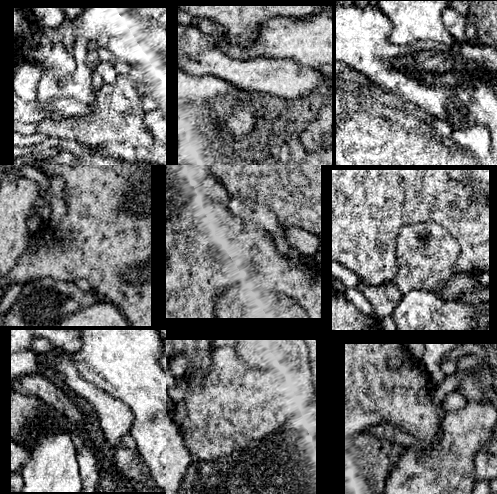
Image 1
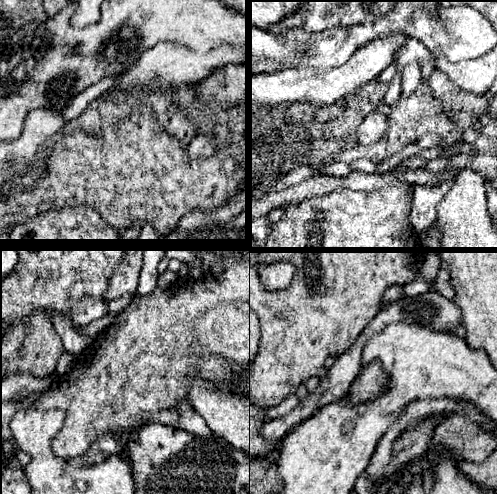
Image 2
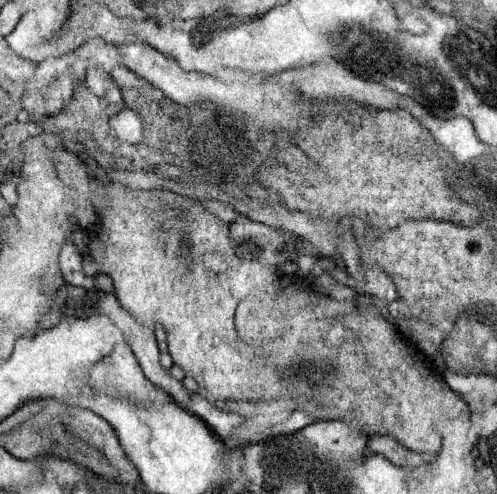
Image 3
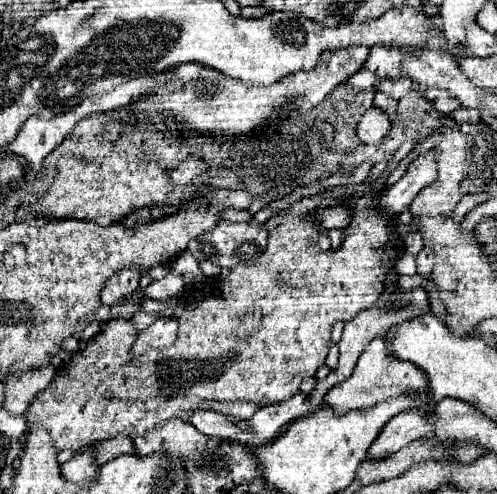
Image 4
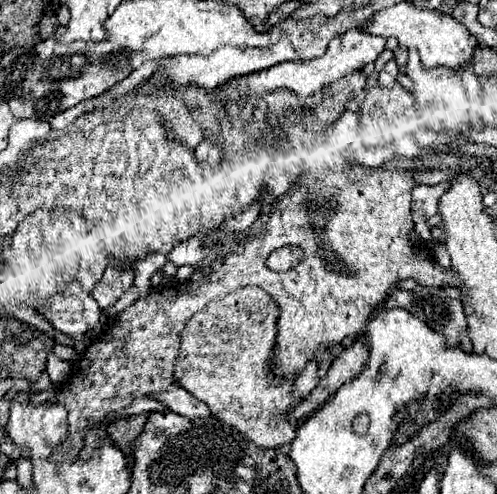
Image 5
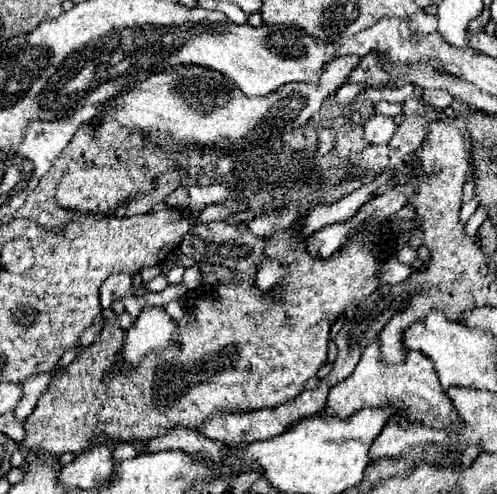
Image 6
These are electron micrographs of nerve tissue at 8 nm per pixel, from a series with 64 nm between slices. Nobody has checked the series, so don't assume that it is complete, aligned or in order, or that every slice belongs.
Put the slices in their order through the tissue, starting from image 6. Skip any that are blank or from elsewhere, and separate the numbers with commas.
6, 4, 3, 2, 5, 1

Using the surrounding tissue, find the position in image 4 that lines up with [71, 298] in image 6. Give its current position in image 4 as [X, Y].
[71, 299]

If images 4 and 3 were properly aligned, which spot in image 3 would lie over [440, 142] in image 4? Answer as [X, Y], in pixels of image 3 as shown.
[56, 142]

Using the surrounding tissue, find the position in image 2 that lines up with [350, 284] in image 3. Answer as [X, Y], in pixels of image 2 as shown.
[153, 285]

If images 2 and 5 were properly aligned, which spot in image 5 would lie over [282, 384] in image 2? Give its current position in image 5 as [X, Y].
[299, 363]

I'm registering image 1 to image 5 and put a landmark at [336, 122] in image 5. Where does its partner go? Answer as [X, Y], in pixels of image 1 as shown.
[160, 121]

